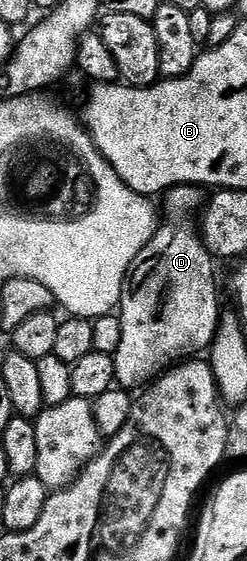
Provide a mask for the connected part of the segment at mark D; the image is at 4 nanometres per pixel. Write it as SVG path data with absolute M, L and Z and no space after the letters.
M192 183L171 187L165 192L165 199L166 215L174 223L166 223L163 227L161 224L155 230L152 241L148 241L148 245L144 245L144 249L140 249L140 253L134 258L134 265L125 287L122 288L120 349L113 356L116 365L114 377L117 386L122 389L145 388L167 369L191 357L201 356L214 342L214 335L218 331L220 306L218 307L218 283L214 280L216 260L202 244L201 234L186 224L194 214L195 218L203 210L203 188Z

